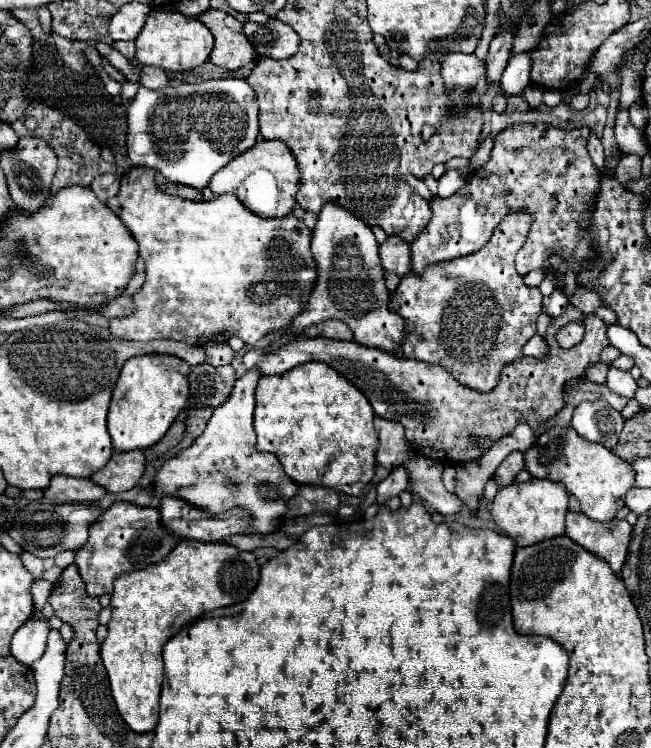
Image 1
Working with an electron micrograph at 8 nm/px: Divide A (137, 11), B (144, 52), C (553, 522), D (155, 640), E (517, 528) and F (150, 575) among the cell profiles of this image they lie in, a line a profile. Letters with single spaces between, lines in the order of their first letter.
A
B
C E
D F

